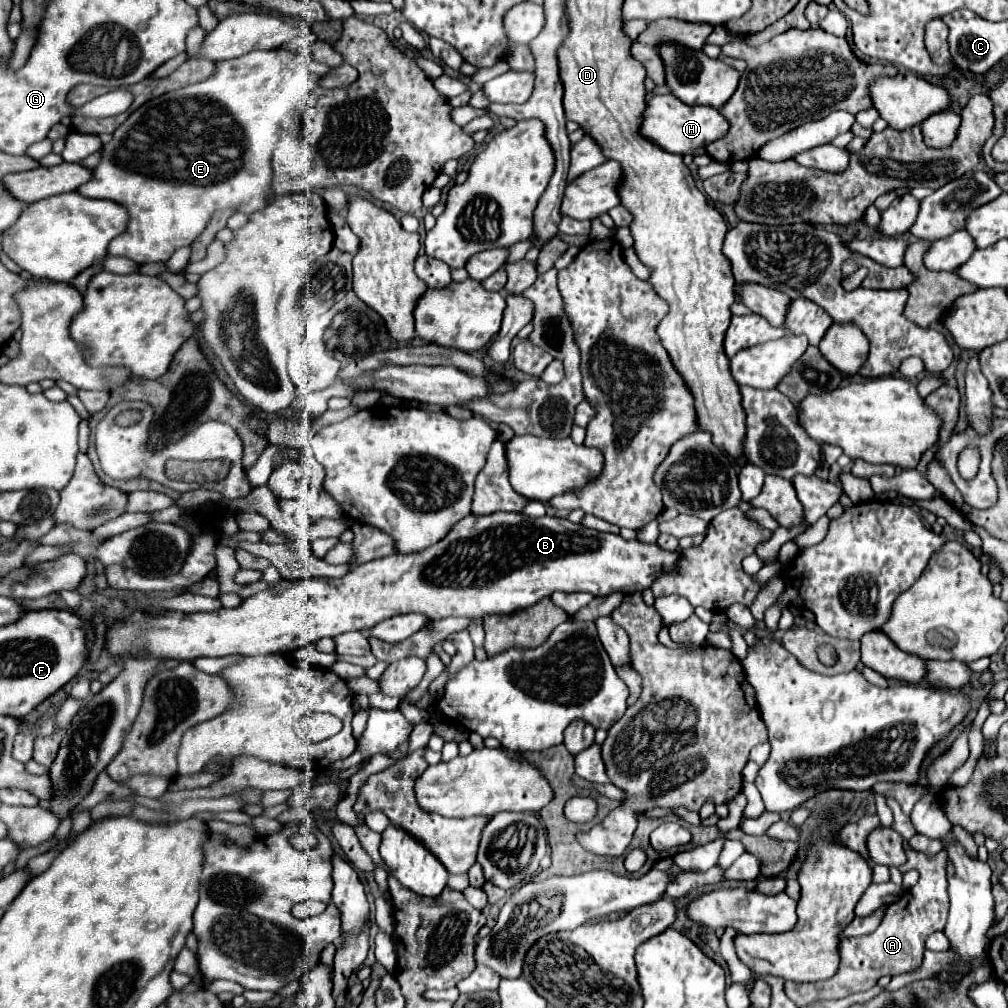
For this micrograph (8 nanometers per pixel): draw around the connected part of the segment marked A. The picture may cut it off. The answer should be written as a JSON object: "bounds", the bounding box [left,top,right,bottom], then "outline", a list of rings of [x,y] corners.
{"bounds":[785,843,949,1007],"outline":[[[905,843],[905,851],[907,851],[907,863],[901,867],[901,871],[917,869],[921,873],[919,883],[913,889],[905,891],[899,901],[889,905],[885,913],[885,921],[881,921],[875,933],[865,937],[843,939],[841,965],[831,979],[815,981],[815,983],[785,981],[785,993],[797,1007],[807,1007],[811,1003],[827,1001],[827,999],[843,999],[847,995],[867,991],[883,975],[891,975],[891,977],[901,975],[921,965],[925,939],[935,931],[943,931],[947,925],[949,895],[947,895],[947,877],[945,877],[945,853],[941,851],[935,857],[927,857],[923,853],[909,849],[907,843]]]}

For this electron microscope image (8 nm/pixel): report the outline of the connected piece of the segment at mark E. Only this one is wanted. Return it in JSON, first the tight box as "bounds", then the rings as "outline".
{"bounds":[77,49,322,263],"outline":[[[271,49],[271,50],[257,50],[253,53],[247,53],[243,57],[237,59],[227,59],[227,61],[217,61],[215,63],[215,73],[199,83],[193,83],[189,87],[165,93],[157,99],[147,101],[145,105],[141,105],[137,111],[133,111],[129,115],[129,119],[113,133],[113,139],[103,145],[103,161],[99,163],[99,167],[93,169],[93,177],[91,181],[87,181],[85,185],[81,185],[77,191],[85,197],[93,197],[93,199],[111,199],[115,203],[121,203],[127,207],[129,211],[129,225],[127,231],[121,233],[119,237],[115,237],[109,245],[109,253],[111,255],[121,255],[121,257],[129,257],[137,263],[153,263],[153,261],[169,261],[169,257],[185,245],[191,245],[207,227],[209,219],[213,217],[215,211],[223,211],[223,209],[239,209],[243,205],[241,199],[247,199],[247,215],[263,209],[271,197],[271,179],[273,179],[273,155],[277,151],[277,143],[281,139],[281,135],[270,135],[269,125],[277,125],[277,121],[285,125],[285,121],[301,121],[301,141],[305,141],[303,137],[303,115],[307,111],[307,101],[311,97],[311,93],[315,89],[322,89],[316,86],[305,86],[304,79],[307,79],[307,63],[312,61],[311,54],[297,53],[297,51],[287,51],[287,49]]]}

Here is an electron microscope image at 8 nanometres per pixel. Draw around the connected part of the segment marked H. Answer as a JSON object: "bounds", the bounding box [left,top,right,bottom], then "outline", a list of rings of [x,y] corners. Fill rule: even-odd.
{"bounds":[641,95,729,153],"outline":[[[657,95],[647,103],[641,123],[643,135],[651,137],[653,143],[659,143],[661,149],[669,153],[697,153],[703,151],[709,143],[721,139],[729,131],[729,123],[721,115],[719,109],[711,109],[709,105],[685,105],[675,95]]]}

